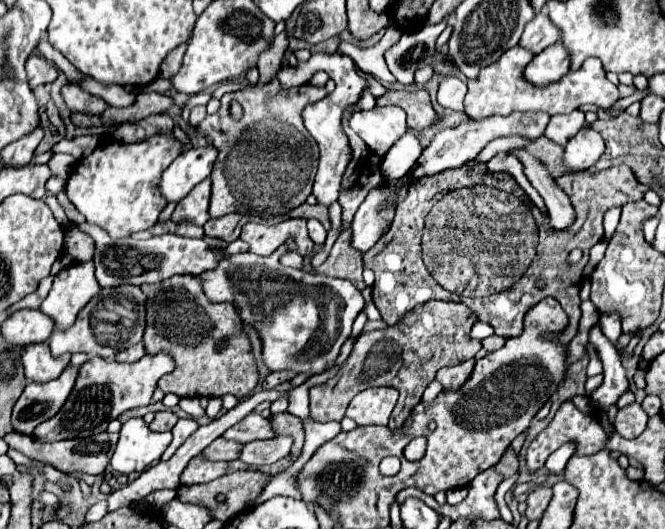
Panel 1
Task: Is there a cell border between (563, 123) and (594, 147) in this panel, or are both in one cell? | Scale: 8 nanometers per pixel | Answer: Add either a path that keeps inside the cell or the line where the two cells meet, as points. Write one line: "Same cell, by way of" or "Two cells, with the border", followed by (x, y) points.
Two cells, with the border (565, 149), (568, 140), (572, 136), (574, 136), (574, 134), (577, 134), (580, 128), (583, 128), (586, 125)

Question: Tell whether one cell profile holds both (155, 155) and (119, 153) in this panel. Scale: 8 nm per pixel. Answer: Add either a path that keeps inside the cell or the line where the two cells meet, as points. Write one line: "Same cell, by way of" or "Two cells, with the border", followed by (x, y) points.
Same cell, by way of (137, 166)

